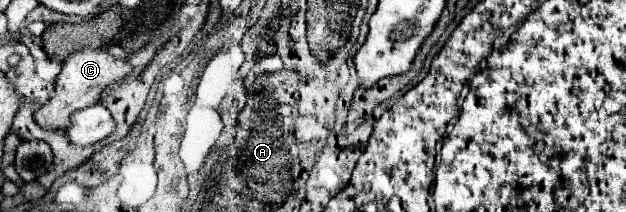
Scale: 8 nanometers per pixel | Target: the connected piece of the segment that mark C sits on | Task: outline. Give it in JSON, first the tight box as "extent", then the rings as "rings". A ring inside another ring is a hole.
{"extent":[34,49,132,129],"rings":[[[80,49],[80,51],[74,51],[62,65],[62,71],[60,71],[60,75],[56,79],[54,97],[50,97],[48,103],[44,103],[34,113],[34,121],[44,129],[64,129],[64,125],[68,123],[70,113],[74,113],[76,109],[84,109],[88,105],[94,105],[104,87],[118,81],[118,77],[126,77],[128,73],[132,73],[132,67],[126,61],[112,57],[104,49]]]}

